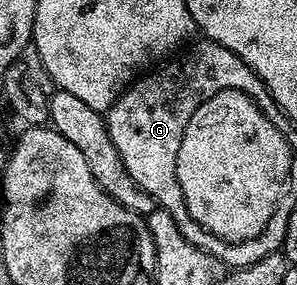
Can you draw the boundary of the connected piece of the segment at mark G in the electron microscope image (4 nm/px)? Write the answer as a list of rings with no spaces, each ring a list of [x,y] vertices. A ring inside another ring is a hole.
[[[205,39],[199,42],[199,45],[191,44],[185,50],[186,57],[179,61],[174,61],[171,65],[163,64],[139,76],[129,88],[123,90],[104,116],[108,135],[116,145],[116,151],[120,153],[128,175],[132,175],[132,179],[136,179],[136,183],[144,187],[148,195],[152,195],[155,206],[166,209],[168,215],[176,219],[176,227],[180,227],[188,243],[211,253],[214,250],[214,239],[198,237],[198,227],[188,219],[174,181],[172,167],[174,155],[178,155],[176,147],[180,147],[182,141],[180,131],[184,129],[188,115],[200,99],[216,99],[224,89],[232,89],[236,93],[252,93],[260,101],[260,107],[268,111],[277,111],[279,107],[262,80],[235,53],[228,51],[228,47],[220,47],[220,43]]]

